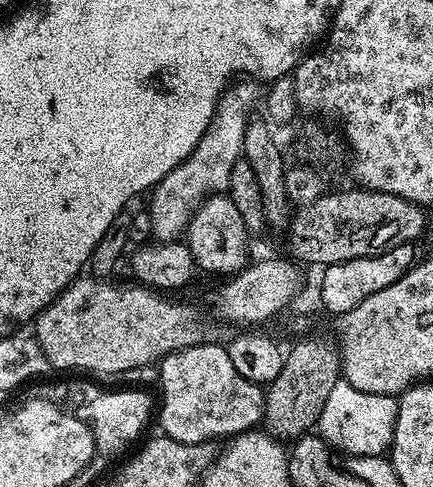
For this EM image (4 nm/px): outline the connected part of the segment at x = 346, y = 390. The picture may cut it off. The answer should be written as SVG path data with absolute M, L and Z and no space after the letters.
M342 378L327 397L327 406L323 406L323 414L317 420L316 431L327 444L335 448L337 446L338 453L346 452L350 458L386 455L393 446L397 402L396 396L367 394L363 390L355 390L355 386Z

